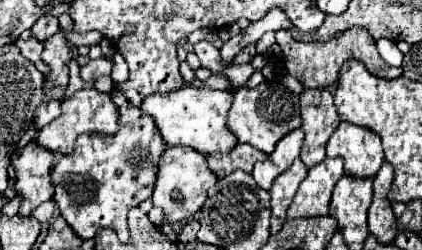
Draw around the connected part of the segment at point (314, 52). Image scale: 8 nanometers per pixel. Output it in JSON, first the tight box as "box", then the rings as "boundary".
{"box":[276,27,402,87],"boundary":[[[352,27],[346,29],[344,33],[320,43],[320,41],[312,41],[312,43],[304,43],[304,41],[296,41],[288,31],[280,29],[276,33],[276,43],[280,47],[282,59],[286,63],[286,71],[296,77],[304,87],[330,87],[336,79],[338,79],[338,71],[342,67],[342,63],[346,59],[358,59],[366,65],[366,69],[382,79],[396,79],[402,75],[400,67],[392,67],[388,65],[376,51],[376,41],[372,39],[372,35],[368,35],[368,31],[364,31],[364,27]]]}

